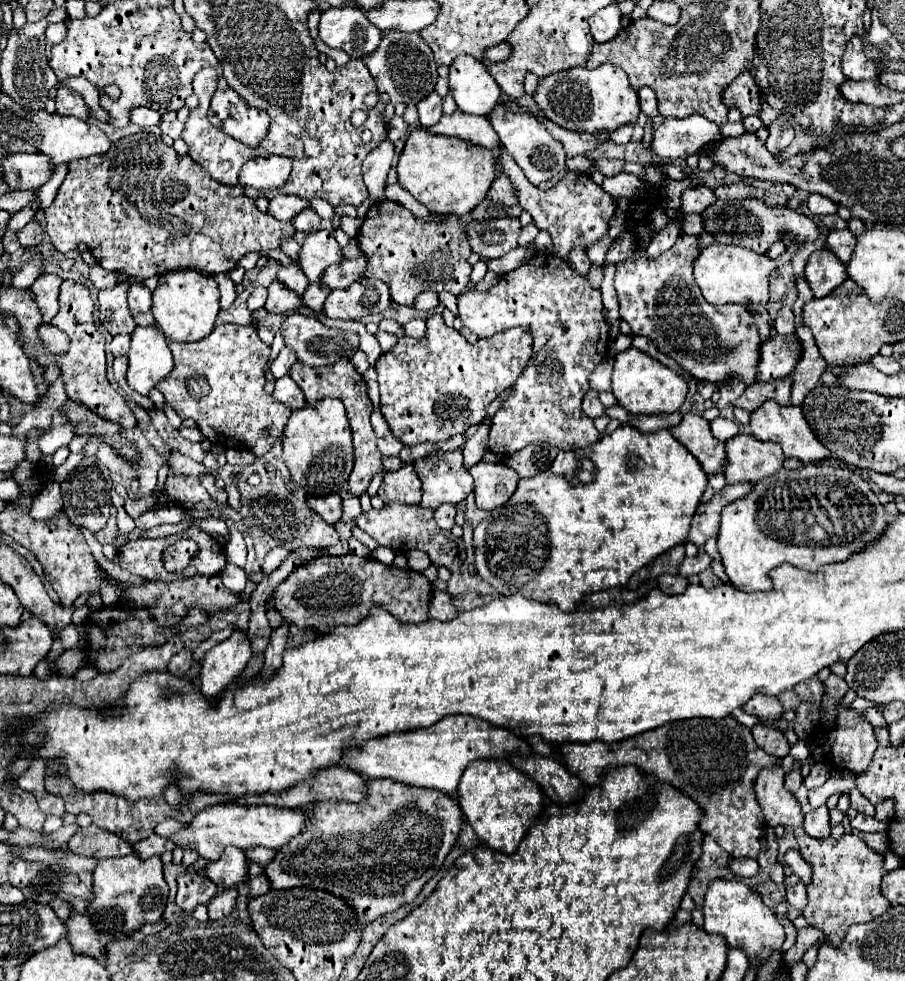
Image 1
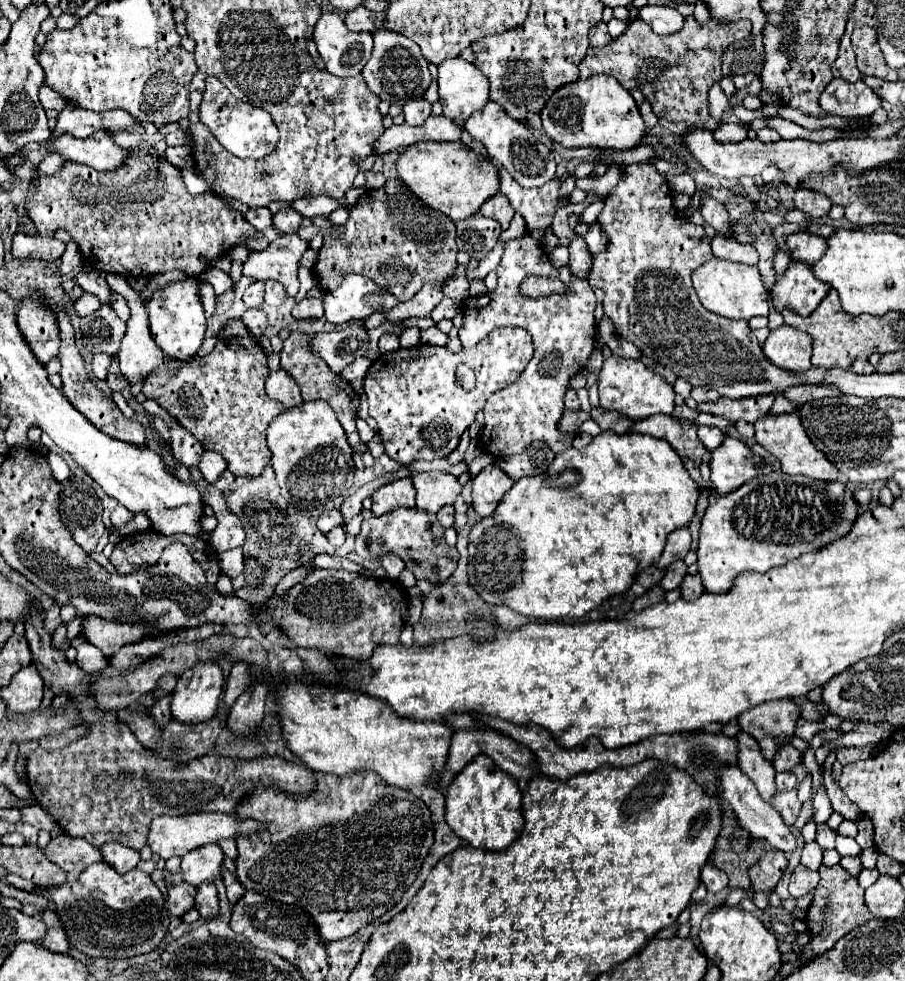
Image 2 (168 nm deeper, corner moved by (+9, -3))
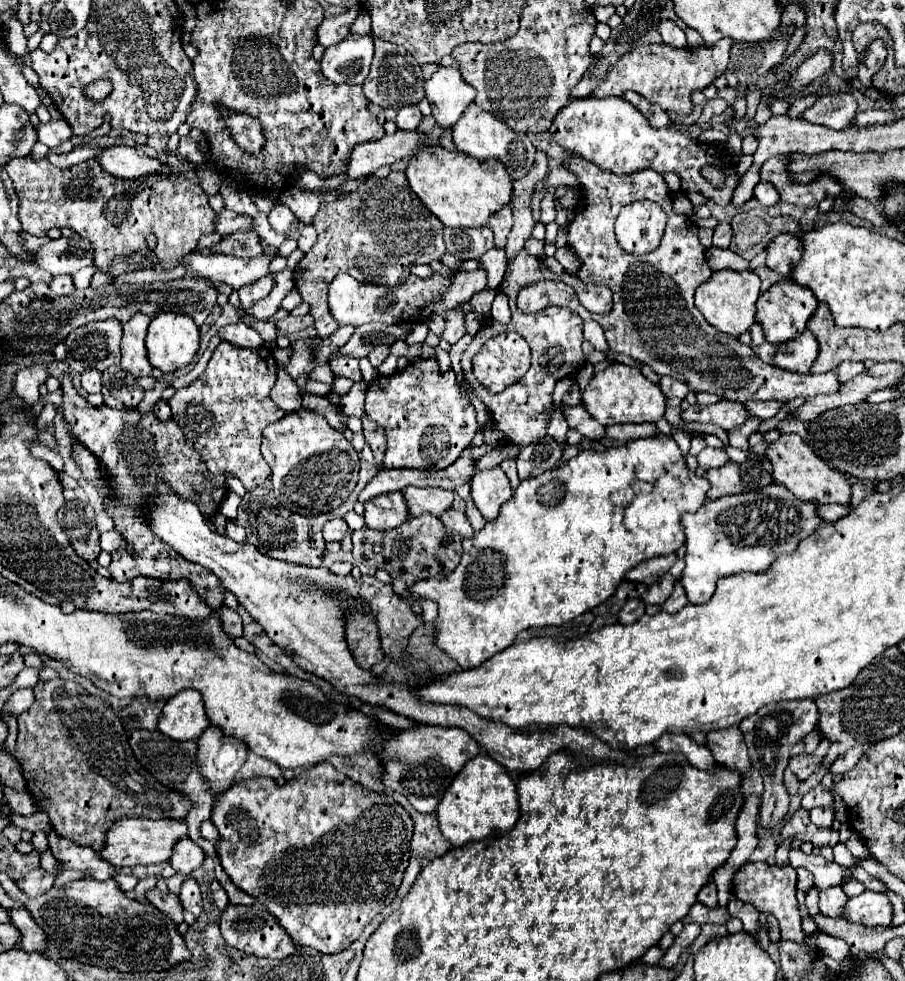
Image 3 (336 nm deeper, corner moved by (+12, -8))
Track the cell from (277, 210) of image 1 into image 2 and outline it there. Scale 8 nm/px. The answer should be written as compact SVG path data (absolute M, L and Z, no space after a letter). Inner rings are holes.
M249 209L245 215L243 215L243 219L247 219L247 223L251 223L251 225L255 225L257 227L257 231L263 231L263 229L267 229L267 227L271 227L271 213L269 213L269 209Z

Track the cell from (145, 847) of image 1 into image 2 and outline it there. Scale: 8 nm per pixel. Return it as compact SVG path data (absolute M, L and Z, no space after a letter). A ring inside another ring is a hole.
M115 841L103 843L103 847L99 847L99 851L103 851L103 863L115 867L115 871L121 875L135 869L135 865L139 863L139 853L135 849L129 849Z

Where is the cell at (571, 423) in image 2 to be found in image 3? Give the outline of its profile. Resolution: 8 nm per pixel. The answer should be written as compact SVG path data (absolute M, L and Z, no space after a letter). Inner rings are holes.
M546 436L544 440L540 440L536 444L522 448L520 456L516 458L520 480L536 478L546 470L552 470L556 466L556 462L562 458L562 452L564 452L564 444L558 444L550 436Z

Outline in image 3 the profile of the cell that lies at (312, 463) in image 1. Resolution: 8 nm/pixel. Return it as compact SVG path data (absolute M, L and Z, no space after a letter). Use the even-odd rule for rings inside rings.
M296 410L282 420L268 424L262 436L262 456L272 468L276 500L290 512L318 516L338 508L358 482L360 460L342 432L336 432L322 414Z

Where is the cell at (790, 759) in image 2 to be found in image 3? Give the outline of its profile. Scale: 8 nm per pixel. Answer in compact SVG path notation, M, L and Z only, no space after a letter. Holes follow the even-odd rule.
M822 736L822 742L820 742L818 750L814 750L812 754L798 754L798 756L792 756L788 768L798 776L798 780L806 780L806 778L814 772L816 764L824 760L824 756L828 754L830 746L832 746L832 744Z

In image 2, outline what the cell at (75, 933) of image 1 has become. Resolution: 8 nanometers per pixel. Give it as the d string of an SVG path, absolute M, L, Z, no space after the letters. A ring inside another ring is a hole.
M45 909L45 911L41 911L41 919L43 919L43 923L47 925L47 935L45 935L39 943L41 943L45 949L49 949L49 951L67 953L69 943L67 943L67 935L65 935L65 931L63 931L63 925L61 925L57 913L51 911L51 909Z

